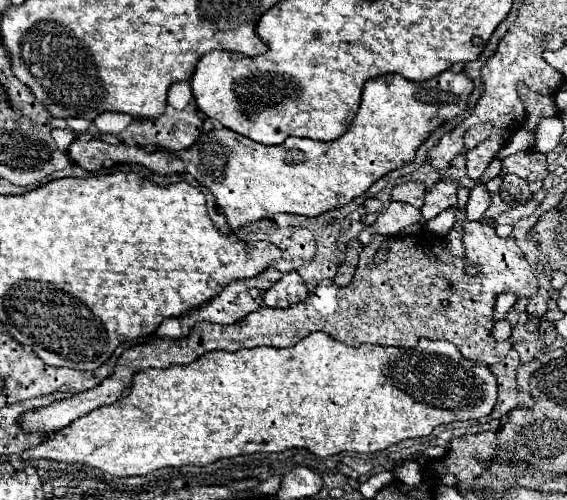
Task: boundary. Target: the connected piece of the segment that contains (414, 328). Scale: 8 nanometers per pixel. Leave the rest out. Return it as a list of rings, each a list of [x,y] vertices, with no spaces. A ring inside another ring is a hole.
[[[456,209],[456,219],[462,223],[462,241],[466,251],[464,259],[446,251],[446,239],[442,235],[420,231],[414,235],[392,237],[388,243],[388,259],[384,263],[374,263],[380,245],[388,241],[384,235],[374,235],[360,255],[360,265],[356,267],[356,275],[350,285],[342,287],[336,285],[334,279],[322,279],[316,289],[300,305],[292,305],[292,309],[278,311],[260,307],[256,313],[250,313],[236,325],[196,323],[192,333],[184,339],[156,339],[144,345],[134,345],[122,353],[112,377],[104,379],[104,383],[96,389],[76,393],[58,401],[56,405],[50,405],[48,409],[24,413],[24,429],[48,429],[48,433],[54,433],[80,419],[84,413],[112,405],[118,401],[122,391],[130,387],[132,377],[138,371],[150,367],[164,369],[174,363],[186,365],[214,349],[238,351],[262,345],[292,347],[314,331],[324,331],[354,347],[362,343],[414,347],[422,337],[446,339],[458,345],[462,355],[470,361],[494,365],[502,361],[512,349],[512,339],[496,341],[492,337],[496,295],[512,289],[518,297],[530,297],[536,293],[538,281],[528,261],[524,259],[524,253],[512,239],[500,239],[492,227],[468,221],[464,209]],[[466,261],[478,263],[482,267],[480,275],[466,275]],[[442,301],[448,301],[448,307],[444,307]]]

